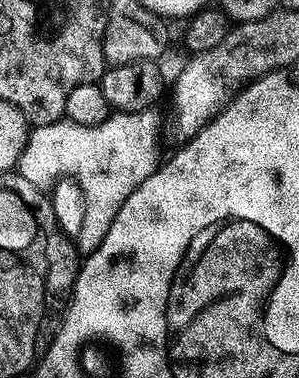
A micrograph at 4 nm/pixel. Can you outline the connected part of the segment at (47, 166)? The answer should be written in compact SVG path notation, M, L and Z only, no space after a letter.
M152 107L129 113L112 111L97 125L83 125L61 119L49 125L35 126L29 132L18 166L18 172L25 177L26 183L30 183L35 189L48 191L61 177L71 175L82 187L86 203L86 219L82 219L82 231L78 231L78 235L74 238L74 244L81 254L93 253L98 243L106 239L106 231L110 231L110 223L114 223L114 215L122 211L122 203L126 203L126 199L130 199L133 191L156 170L158 164L156 148L160 145L160 117L155 113L156 111Z

